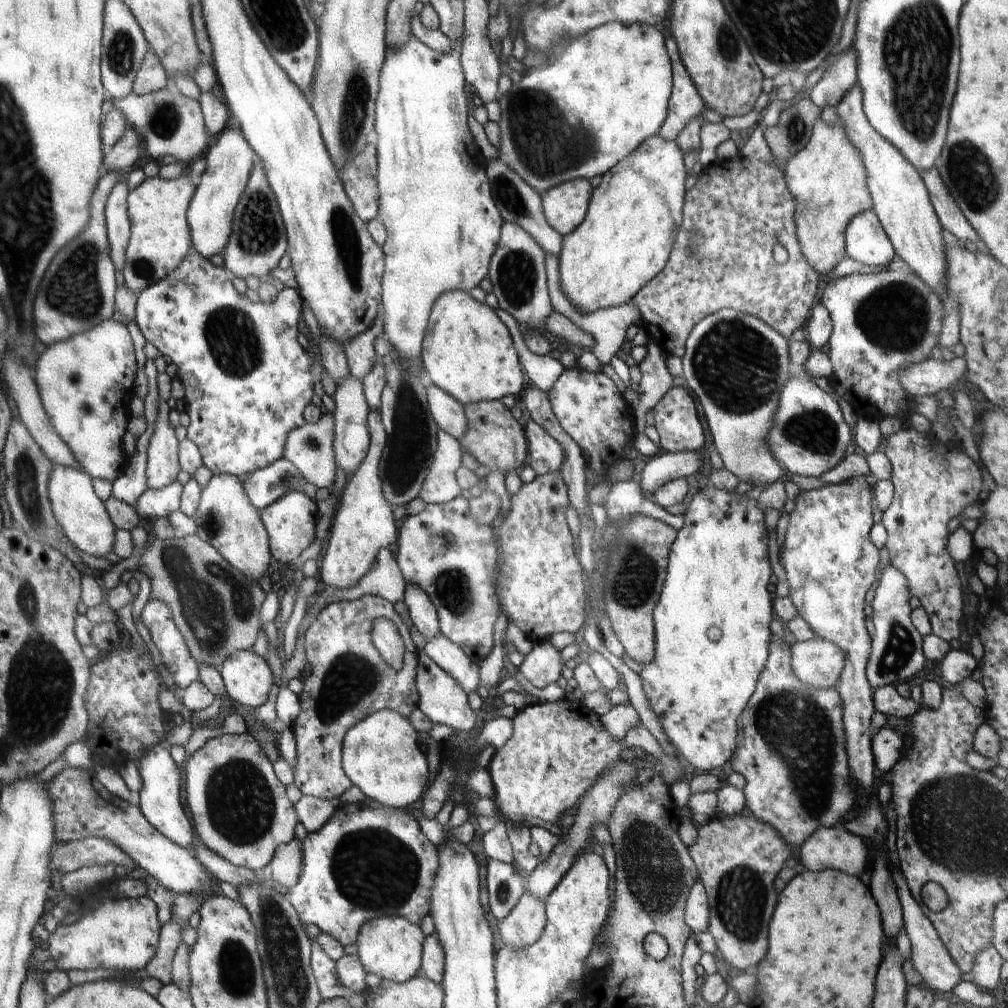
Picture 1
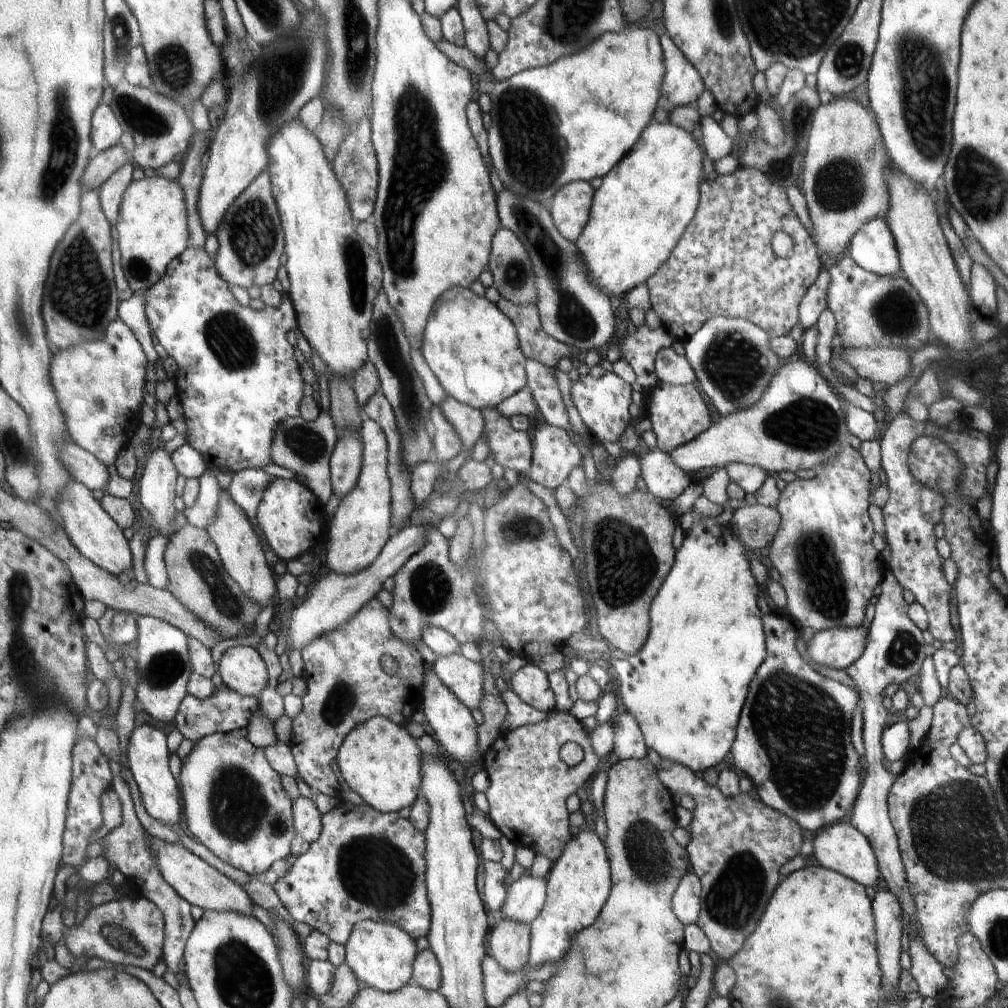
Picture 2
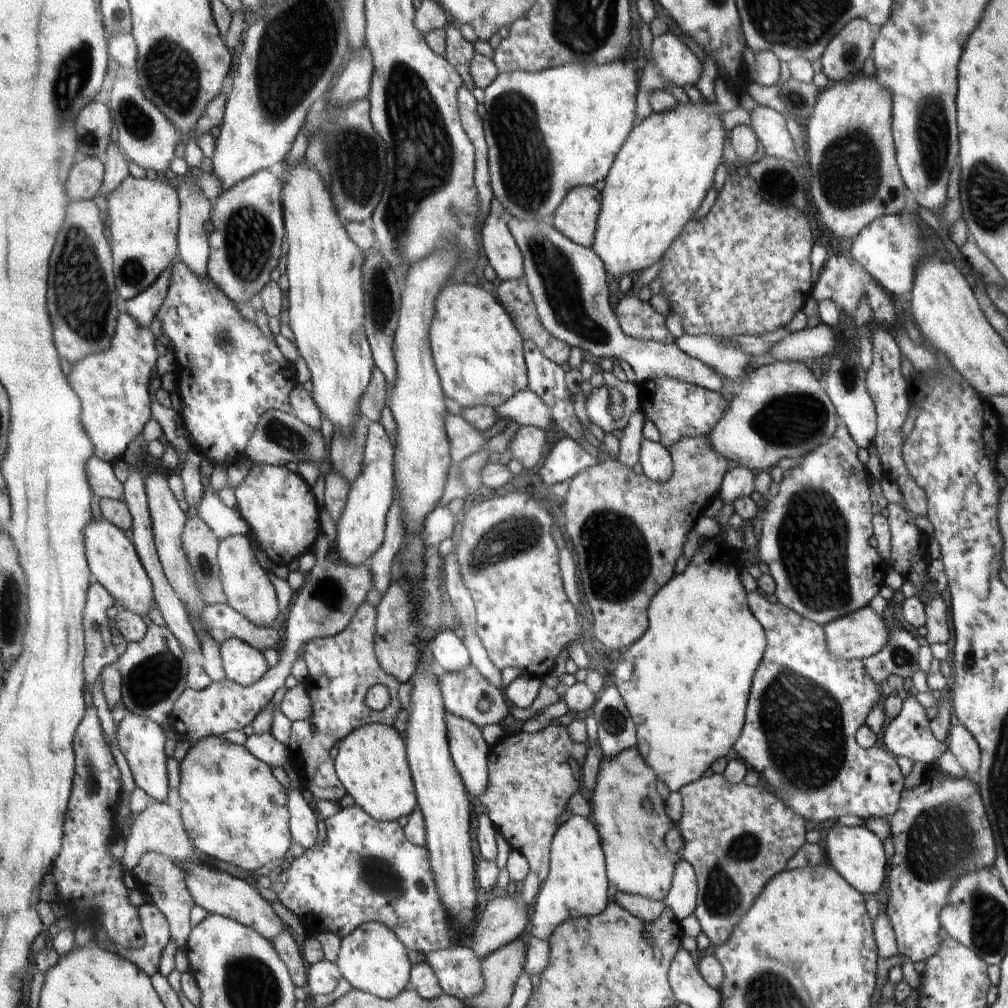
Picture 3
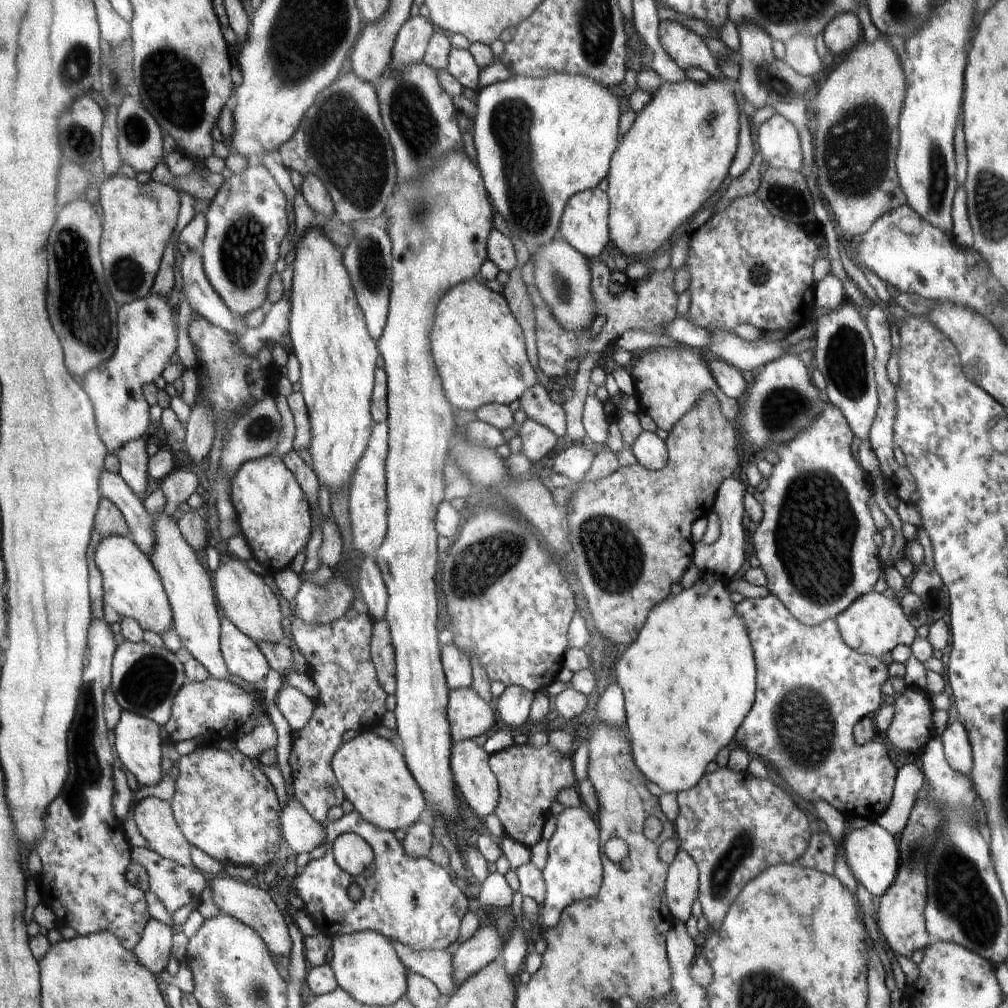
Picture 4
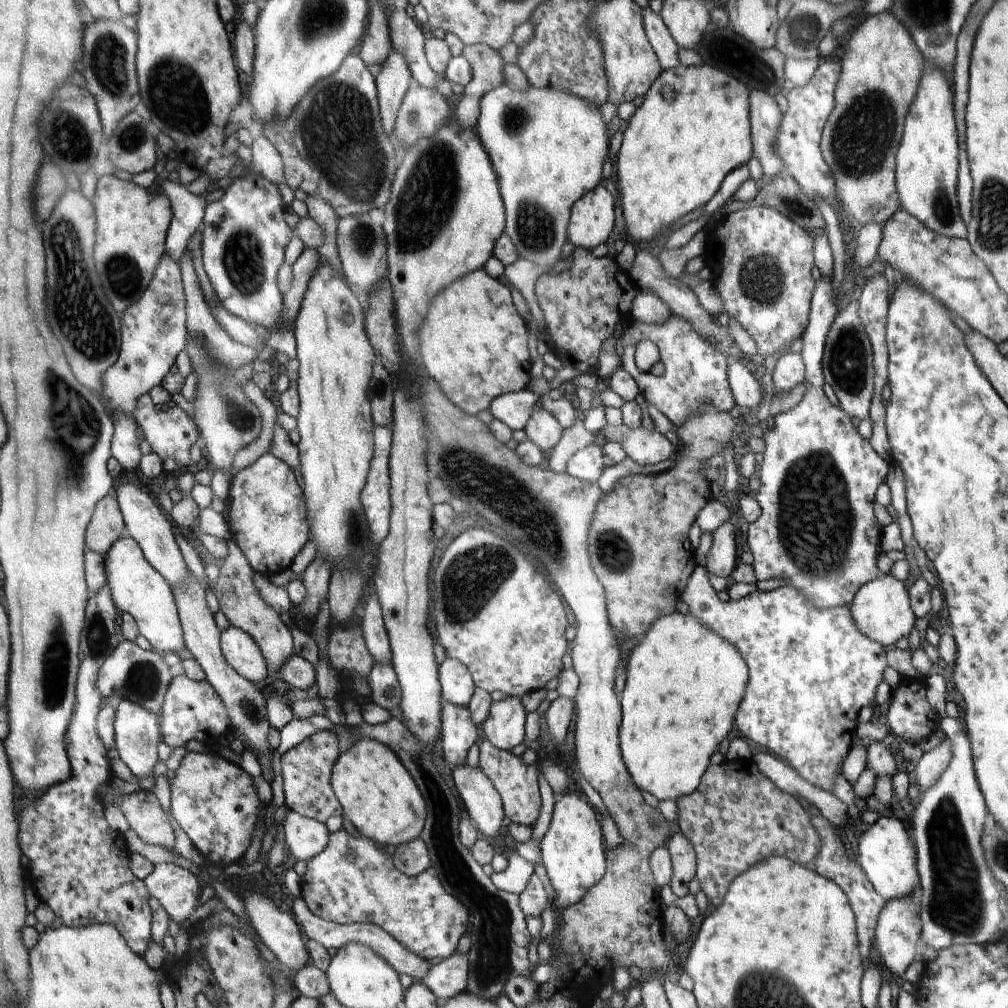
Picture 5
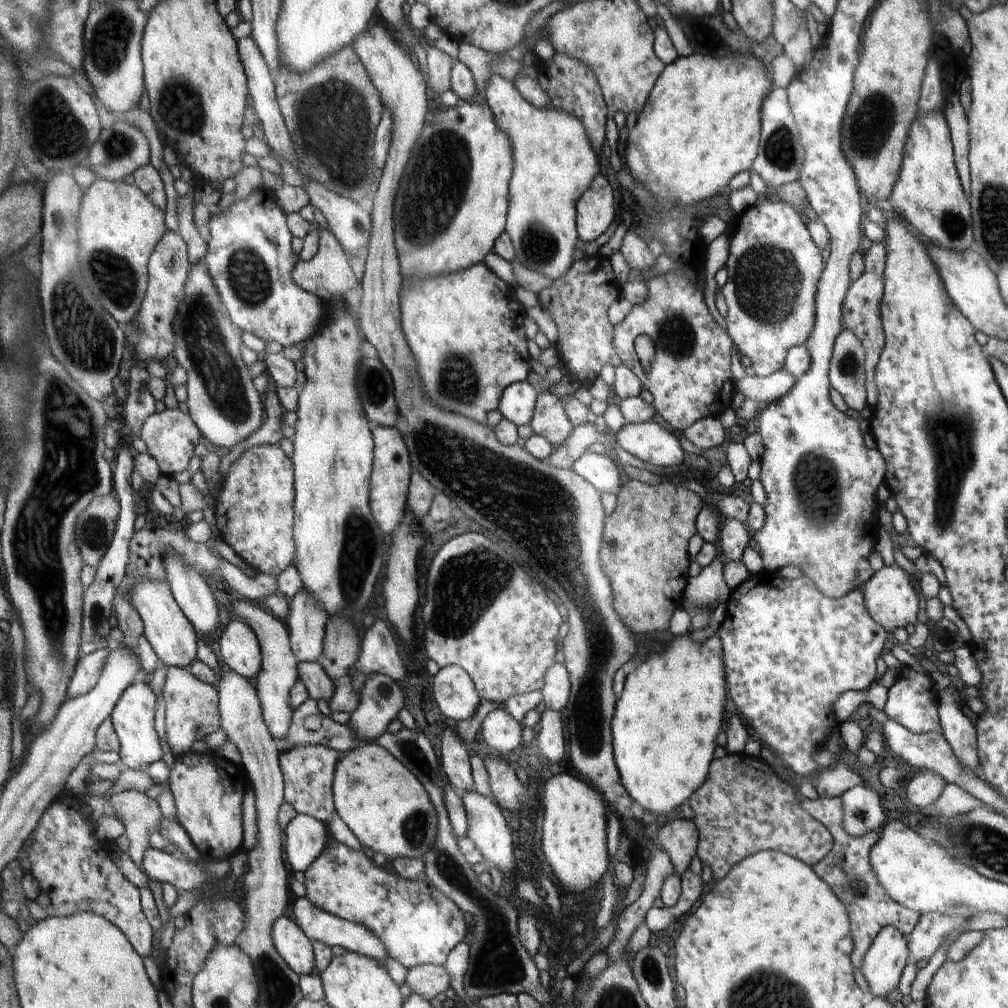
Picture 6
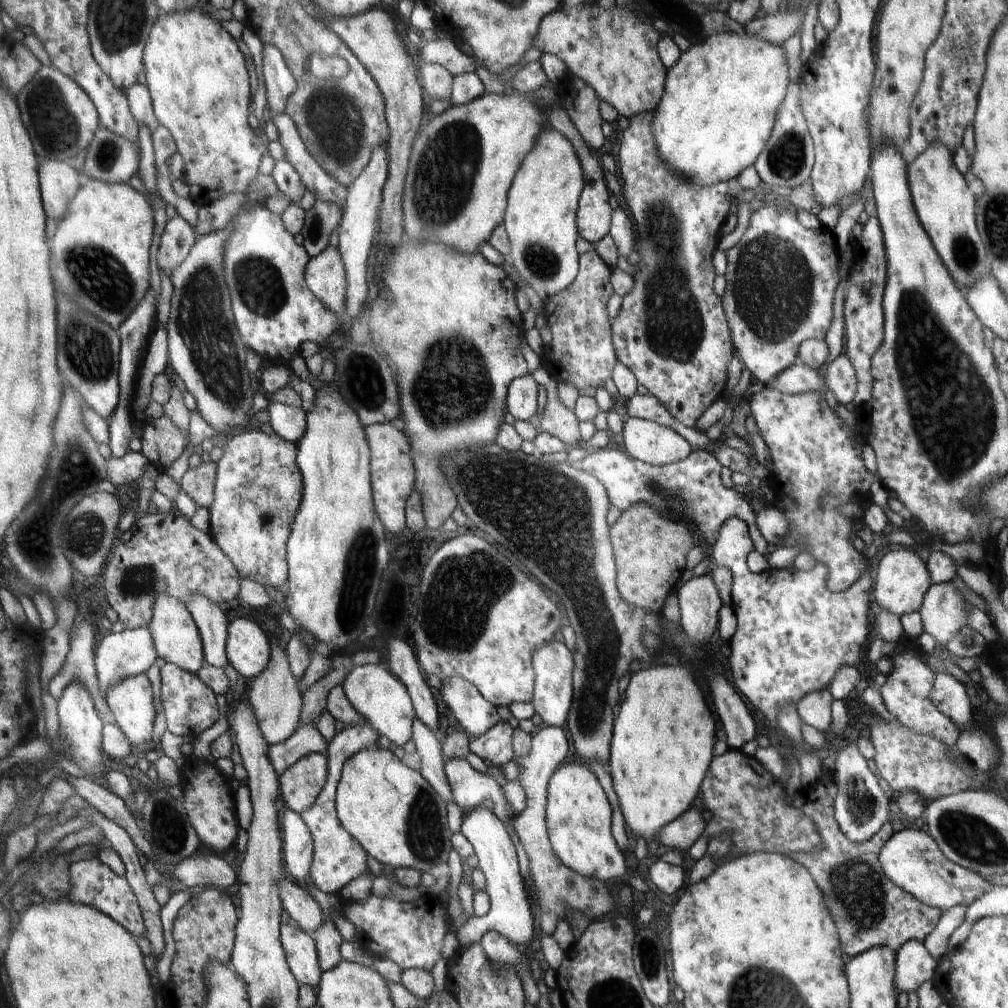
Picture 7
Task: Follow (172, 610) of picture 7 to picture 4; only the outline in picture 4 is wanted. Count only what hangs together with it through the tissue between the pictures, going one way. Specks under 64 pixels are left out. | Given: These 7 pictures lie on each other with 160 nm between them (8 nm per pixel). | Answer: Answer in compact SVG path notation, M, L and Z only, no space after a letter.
M108 536L96 552L98 566L104 572L106 619L110 624L122 624L126 618L134 618L142 630L162 635L172 627L171 604L163 588L158 570L151 564L150 557L136 545L132 536Z

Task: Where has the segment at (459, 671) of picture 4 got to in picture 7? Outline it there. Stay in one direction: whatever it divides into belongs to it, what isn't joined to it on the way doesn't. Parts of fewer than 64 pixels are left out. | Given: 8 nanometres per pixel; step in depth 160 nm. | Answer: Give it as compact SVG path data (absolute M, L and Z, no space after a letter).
M456 676L441 681L442 686L435 692L438 701L455 713L454 718L467 735L478 738L503 721L496 707L480 694L474 684Z

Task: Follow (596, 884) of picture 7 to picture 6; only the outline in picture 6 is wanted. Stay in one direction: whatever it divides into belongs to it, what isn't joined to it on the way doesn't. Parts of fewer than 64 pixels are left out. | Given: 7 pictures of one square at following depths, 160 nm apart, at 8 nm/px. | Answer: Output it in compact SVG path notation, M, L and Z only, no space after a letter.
M546 709L541 714L537 726L537 740L540 756L545 758L564 758L566 754L566 742L564 742L564 730L558 711Z

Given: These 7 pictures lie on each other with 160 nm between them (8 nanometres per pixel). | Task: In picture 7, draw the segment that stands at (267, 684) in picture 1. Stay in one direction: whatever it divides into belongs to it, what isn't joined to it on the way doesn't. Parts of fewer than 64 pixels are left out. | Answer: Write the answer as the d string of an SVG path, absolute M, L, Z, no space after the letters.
M238 618L227 629L228 662L244 678L263 674L271 662L272 646L264 630L244 618Z

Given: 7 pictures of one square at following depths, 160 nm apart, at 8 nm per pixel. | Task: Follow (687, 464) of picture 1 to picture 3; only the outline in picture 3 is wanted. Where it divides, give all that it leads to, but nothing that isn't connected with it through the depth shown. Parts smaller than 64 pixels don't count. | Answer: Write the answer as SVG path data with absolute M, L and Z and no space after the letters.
M803 361L763 365L737 384L727 414L707 434L711 447L729 461L770 471L782 459L802 458L834 436L840 418L827 390Z

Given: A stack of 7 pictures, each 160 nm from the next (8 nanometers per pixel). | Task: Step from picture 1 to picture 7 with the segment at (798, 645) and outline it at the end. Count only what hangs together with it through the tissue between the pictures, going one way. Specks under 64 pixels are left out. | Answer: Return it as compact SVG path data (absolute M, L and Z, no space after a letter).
M889 547L888 552L880 560L872 590L878 608L884 608L886 612L892 612L900 617L920 611L922 596L927 594L928 588L932 586L932 580L927 565L922 564L922 557L918 558L914 552L916 550L910 550L907 547Z

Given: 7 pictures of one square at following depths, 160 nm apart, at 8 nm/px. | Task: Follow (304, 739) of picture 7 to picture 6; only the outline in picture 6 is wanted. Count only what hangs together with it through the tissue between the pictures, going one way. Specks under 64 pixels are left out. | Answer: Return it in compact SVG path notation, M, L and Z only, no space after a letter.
M308 696L291 716L291 728L282 741L282 750L303 744L319 744L336 751L342 758L350 749L363 744L348 724L335 722L318 711L317 700Z

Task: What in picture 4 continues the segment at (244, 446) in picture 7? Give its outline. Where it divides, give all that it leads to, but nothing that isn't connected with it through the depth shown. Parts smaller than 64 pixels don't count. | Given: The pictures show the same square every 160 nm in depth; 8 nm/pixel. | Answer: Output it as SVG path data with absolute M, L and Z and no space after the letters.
M269 455L248 460L236 472L230 501L236 510L241 534L252 551L253 558L266 572L276 574L286 570L294 556L302 550L310 534L310 506L302 486L279 456Z

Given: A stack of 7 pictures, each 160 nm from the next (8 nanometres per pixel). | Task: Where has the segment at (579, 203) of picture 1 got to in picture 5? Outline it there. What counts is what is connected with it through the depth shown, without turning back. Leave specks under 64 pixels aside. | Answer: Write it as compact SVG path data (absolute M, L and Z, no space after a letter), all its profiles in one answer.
M600 184L596 192L588 192L576 208L571 208L568 240L571 247L592 250L604 244L616 226L616 200Z

